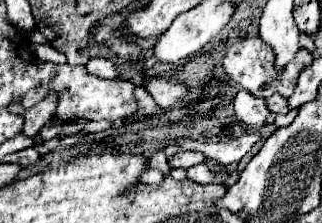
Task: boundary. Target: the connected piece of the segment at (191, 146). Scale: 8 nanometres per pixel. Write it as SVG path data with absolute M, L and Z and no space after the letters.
M265 125L257 133L243 135L239 139L233 139L227 143L205 143L205 141L195 141L195 139L183 139L177 145L183 151L199 151L207 159L217 159L223 165L231 165L231 163L239 163L245 157L245 153L261 139L261 135L269 137L273 131L275 131L275 125Z

